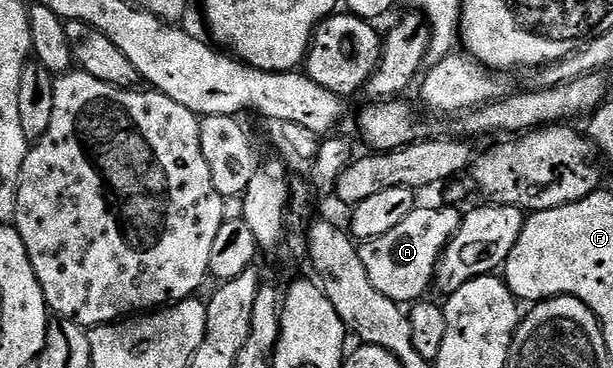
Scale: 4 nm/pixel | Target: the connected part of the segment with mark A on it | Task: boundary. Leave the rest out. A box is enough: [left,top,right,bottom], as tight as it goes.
[359,207,462,303]

